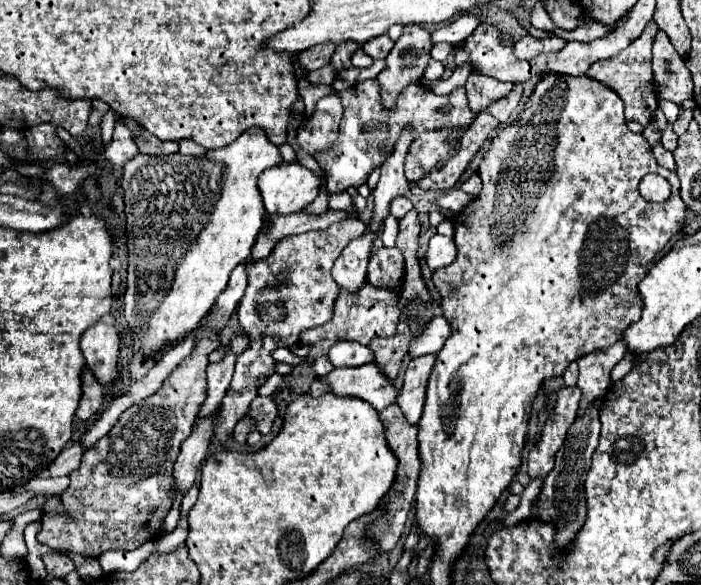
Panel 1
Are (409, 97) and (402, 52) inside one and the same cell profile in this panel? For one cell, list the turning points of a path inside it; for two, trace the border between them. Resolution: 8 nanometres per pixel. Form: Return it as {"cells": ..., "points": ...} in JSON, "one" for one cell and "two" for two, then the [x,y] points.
{"cells":"two","points":[[377,79],[381,88],[381,97],[387,109],[395,106],[399,93],[407,85],[422,80]]}

